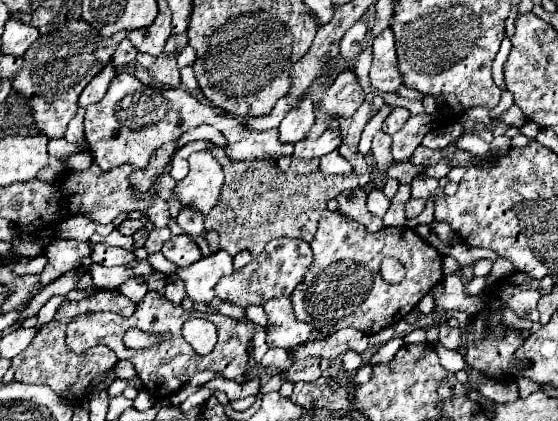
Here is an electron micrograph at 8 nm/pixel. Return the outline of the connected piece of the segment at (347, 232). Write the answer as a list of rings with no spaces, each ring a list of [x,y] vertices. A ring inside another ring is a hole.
[[[338,211],[322,213],[318,221],[318,231],[312,241],[312,253],[314,261],[308,273],[292,291],[292,307],[298,321],[314,325],[314,329],[318,333],[324,333],[326,337],[344,327],[354,327],[366,335],[374,335],[380,329],[390,327],[394,323],[394,317],[396,321],[404,319],[404,315],[408,315],[418,305],[418,301],[442,281],[442,255],[434,247],[424,243],[424,239],[418,237],[410,227],[384,227],[378,233],[368,233],[360,223],[348,221]],[[384,257],[396,257],[404,265],[406,275],[400,283],[386,283],[382,279],[380,263]]]

